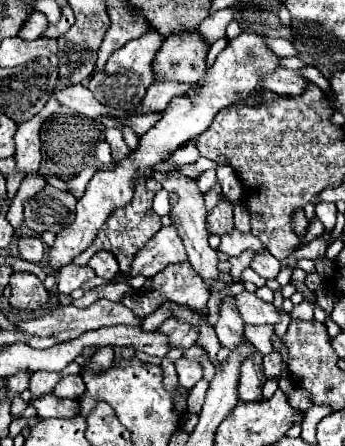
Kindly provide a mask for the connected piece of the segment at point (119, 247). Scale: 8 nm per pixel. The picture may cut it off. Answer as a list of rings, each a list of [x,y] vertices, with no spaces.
[[[141,180],[141,184],[137,184],[137,192],[133,194],[133,200],[125,208],[119,208],[117,212],[113,212],[113,216],[109,216],[109,220],[97,230],[97,236],[95,236],[93,244],[85,250],[87,258],[91,258],[93,254],[97,254],[99,250],[107,250],[107,252],[111,252],[117,258],[121,274],[127,274],[129,268],[131,268],[133,256],[147,244],[147,240],[151,240],[161,230],[161,216],[157,216],[151,210],[153,196],[155,194],[149,192],[145,188],[145,182]]]

